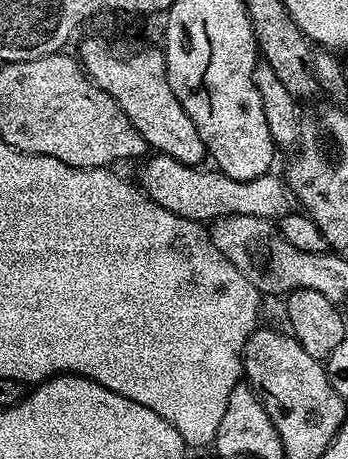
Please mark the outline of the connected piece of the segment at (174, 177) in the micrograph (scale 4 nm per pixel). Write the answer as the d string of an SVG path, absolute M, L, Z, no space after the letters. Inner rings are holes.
M150 155L141 162L142 170L136 178L142 192L160 207L172 211L189 221L213 223L218 217L228 215L256 215L267 219L281 219L291 212L292 198L281 176L267 175L237 181L218 172L217 168L195 167L180 163L175 157Z

